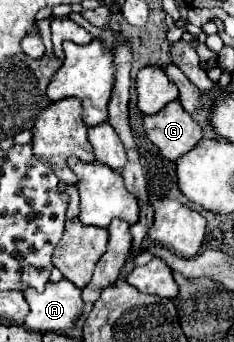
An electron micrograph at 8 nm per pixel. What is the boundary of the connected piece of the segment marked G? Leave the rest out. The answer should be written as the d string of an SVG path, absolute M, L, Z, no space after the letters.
M179 100L169 102L159 114L143 118L143 130L167 160L187 154L201 138L201 126L183 110Z

